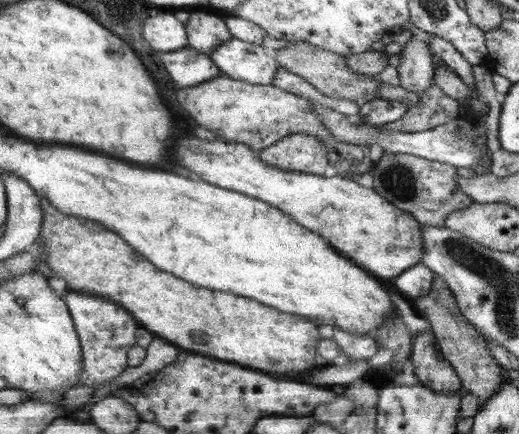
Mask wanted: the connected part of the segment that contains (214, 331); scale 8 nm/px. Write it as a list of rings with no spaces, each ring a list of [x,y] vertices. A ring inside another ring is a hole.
[[[46,197],[40,198],[40,206],[44,215],[39,238],[46,252],[50,252],[46,256],[46,264],[56,276],[66,280],[70,290],[88,292],[88,294],[116,302],[118,306],[126,308],[126,312],[130,312],[130,316],[138,322],[140,327],[146,328],[155,337],[160,337],[196,355],[213,357],[264,372],[273,377],[280,376],[280,378],[290,378],[290,380],[292,376],[299,378],[299,376],[309,374],[310,371],[320,369],[318,346],[321,344],[322,337],[319,334],[318,324],[294,314],[280,312],[250,297],[236,296],[234,293],[188,284],[168,272],[154,268],[144,256],[134,252],[132,246],[128,246],[118,234],[102,228],[100,224],[94,224],[76,216],[67,216],[66,213],[54,207]]]

